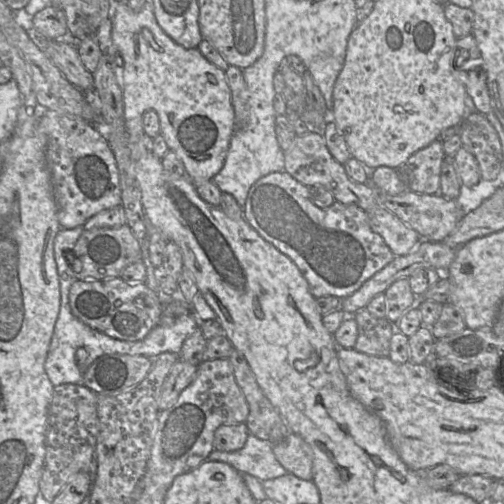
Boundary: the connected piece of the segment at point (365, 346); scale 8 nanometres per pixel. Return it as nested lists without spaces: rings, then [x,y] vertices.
[[[366,308],[353,315],[358,328],[354,349],[377,357],[386,357],[390,352],[390,340],[395,333],[395,325],[388,319],[376,318]]]

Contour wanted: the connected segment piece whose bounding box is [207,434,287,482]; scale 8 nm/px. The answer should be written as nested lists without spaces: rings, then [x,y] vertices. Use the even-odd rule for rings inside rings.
[[[249,434],[244,446],[236,451],[213,450],[208,461],[219,461],[231,465],[241,474],[249,474],[265,481],[287,474],[286,469],[277,461],[272,445]]]

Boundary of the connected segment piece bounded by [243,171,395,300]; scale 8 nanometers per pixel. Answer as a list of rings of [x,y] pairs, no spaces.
[[[285,171],[270,173],[252,185],[243,208],[243,216],[262,238],[294,262],[315,298],[336,296],[342,300],[350,296],[395,257],[383,238],[371,229],[365,211],[356,205],[338,201],[327,208],[319,208],[311,200],[309,187]]]

